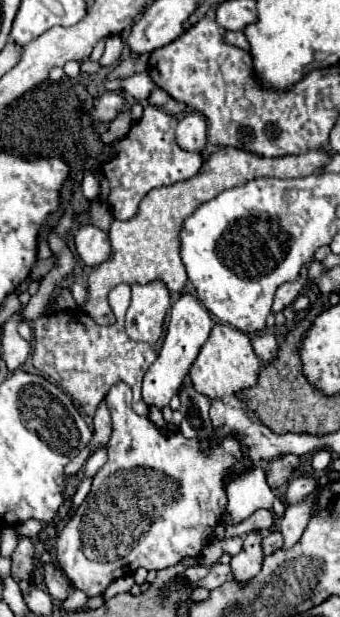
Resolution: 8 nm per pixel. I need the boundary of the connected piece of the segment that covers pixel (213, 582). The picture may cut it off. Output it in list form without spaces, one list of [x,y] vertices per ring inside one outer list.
[[[212,565],[208,577],[202,579],[198,585],[214,591],[214,589],[218,589],[220,585],[224,585],[228,579],[230,579],[230,567],[228,567],[228,565]]]

